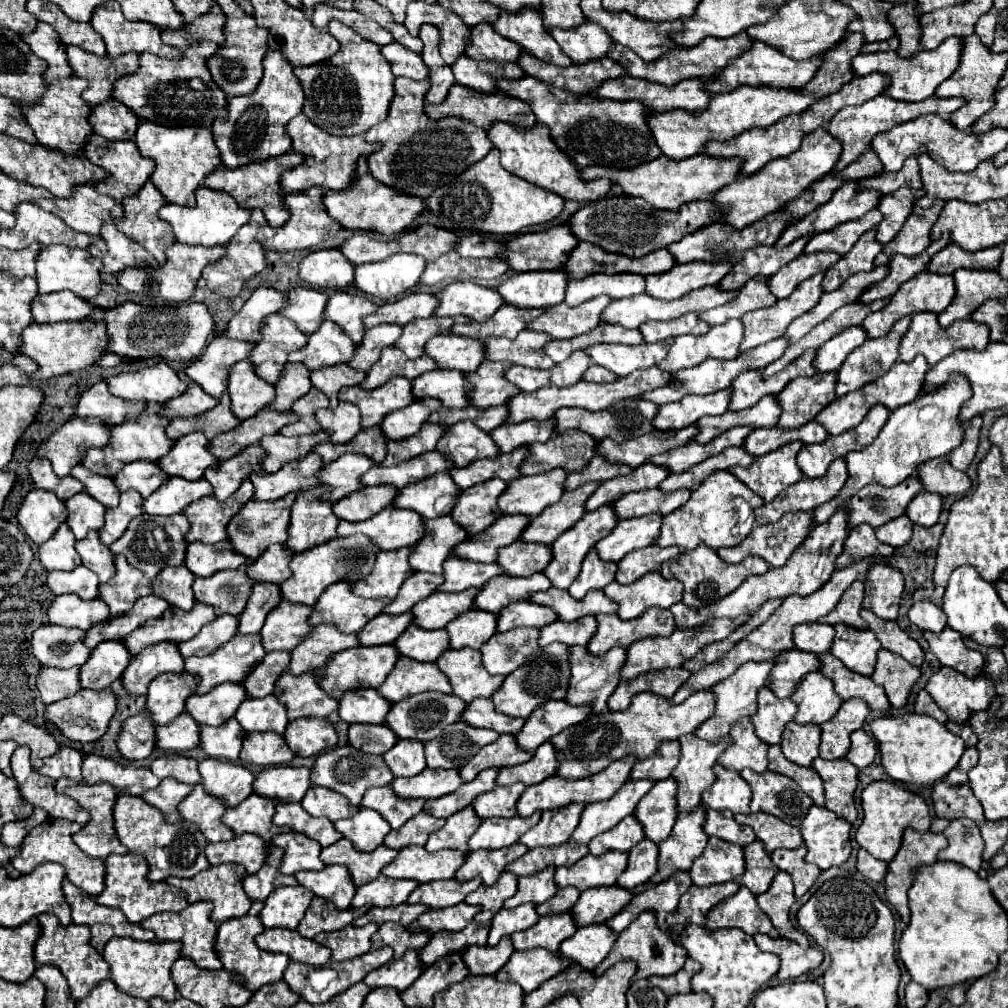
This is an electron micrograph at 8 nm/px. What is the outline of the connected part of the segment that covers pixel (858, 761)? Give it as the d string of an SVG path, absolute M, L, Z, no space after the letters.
M858 729L850 735L852 739L852 747L846 755L846 759L856 765L858 769L866 769L868 765L872 765L874 757L876 757L876 741L872 735L868 735L864 729Z

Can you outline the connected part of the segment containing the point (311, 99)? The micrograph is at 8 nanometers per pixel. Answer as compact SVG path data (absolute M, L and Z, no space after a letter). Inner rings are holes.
M332 21L328 31L340 41L340 51L318 65L294 69L306 95L304 115L332 135L362 135L386 119L396 77L376 43L362 39L340 21Z

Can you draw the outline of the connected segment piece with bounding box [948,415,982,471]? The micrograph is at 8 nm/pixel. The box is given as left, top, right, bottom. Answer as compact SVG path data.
M974 417L968 425L966 425L966 435L964 435L964 441L960 447L952 449L952 453L948 455L950 459L950 465L954 469L960 469L960 471L966 471L968 465L972 463L974 455L976 455L976 449L978 449L978 435L980 435L980 427L982 427L982 417Z

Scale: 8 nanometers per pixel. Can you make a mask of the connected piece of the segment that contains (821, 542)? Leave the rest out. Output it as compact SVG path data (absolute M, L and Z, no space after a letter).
M840 507L840 511L836 511L836 515L832 515L832 519L828 519L828 523L820 523L820 527L814 527L808 537L794 549L794 555L788 557L784 567L774 567L764 575L750 575L736 591L732 591L730 595L726 595L724 599L720 599L718 603L714 603L712 607L702 607L702 609L690 609L684 607L684 603L676 603L670 607L672 615L676 617L676 627L678 629L694 629L698 625L702 625L708 617L740 617L742 613L756 613L756 609L774 597L786 599L788 595L810 595L816 589L820 589L832 575L834 571L834 561L836 557L842 553L842 545L848 537L848 513L844 511L844 507Z

